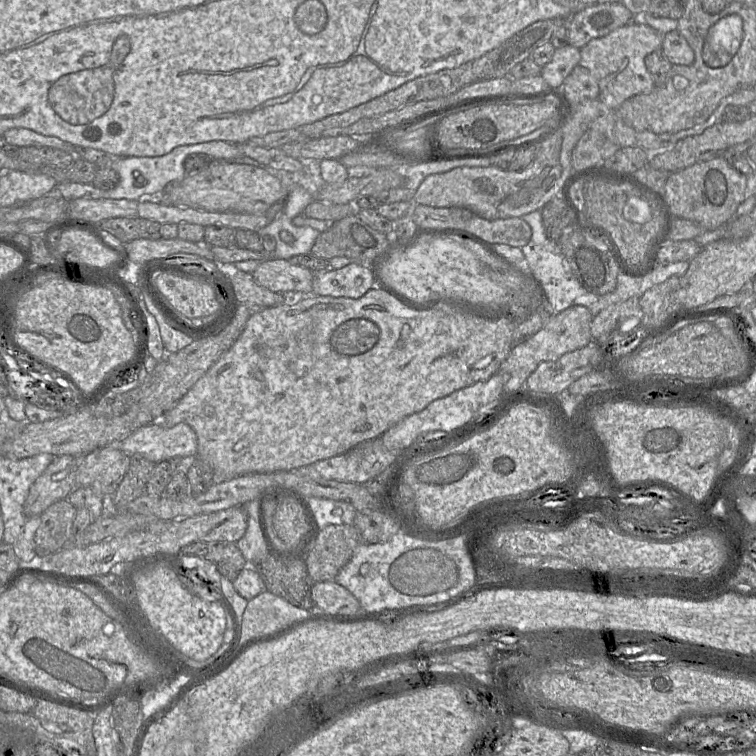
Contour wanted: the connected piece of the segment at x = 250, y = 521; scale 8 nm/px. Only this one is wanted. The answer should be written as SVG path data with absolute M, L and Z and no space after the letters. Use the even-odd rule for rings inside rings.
M256 500L246 503L244 506L247 514L247 530L244 536L236 542L250 567L258 567L268 557L265 542L261 530L261 520Z

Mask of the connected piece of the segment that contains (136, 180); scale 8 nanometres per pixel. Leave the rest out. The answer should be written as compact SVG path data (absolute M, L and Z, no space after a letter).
M210 141L178 146L163 156L111 158L111 168L118 173L119 183L114 188L104 191L104 198L142 200L151 194L160 193L171 183L178 183L186 178L184 161L189 155L201 153L214 158L233 160L243 156L240 153L239 144L226 141Z

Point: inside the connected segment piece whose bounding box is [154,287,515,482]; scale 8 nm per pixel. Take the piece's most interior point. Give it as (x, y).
(310, 379)

